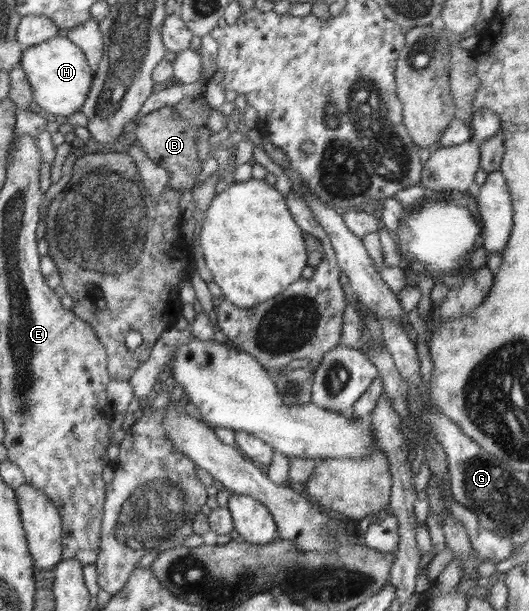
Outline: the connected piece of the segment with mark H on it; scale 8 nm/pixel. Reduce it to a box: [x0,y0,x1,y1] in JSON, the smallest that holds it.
[20,36,94,117]

